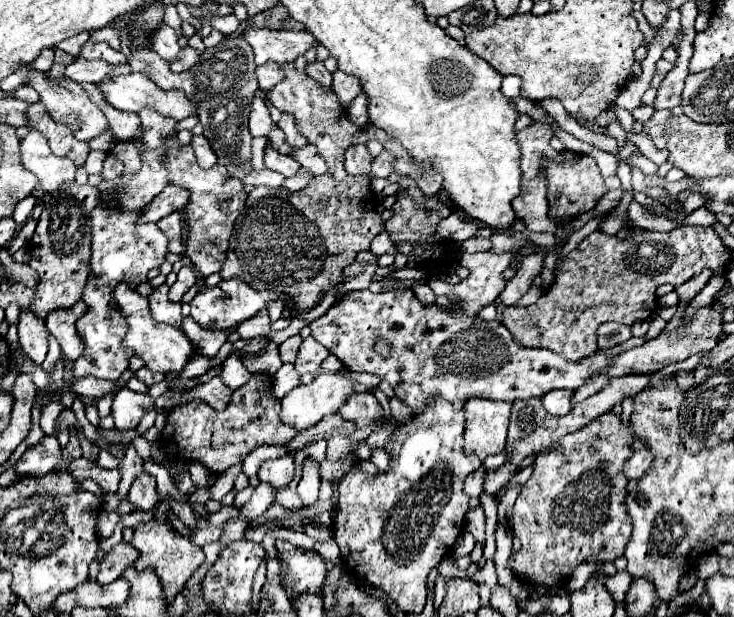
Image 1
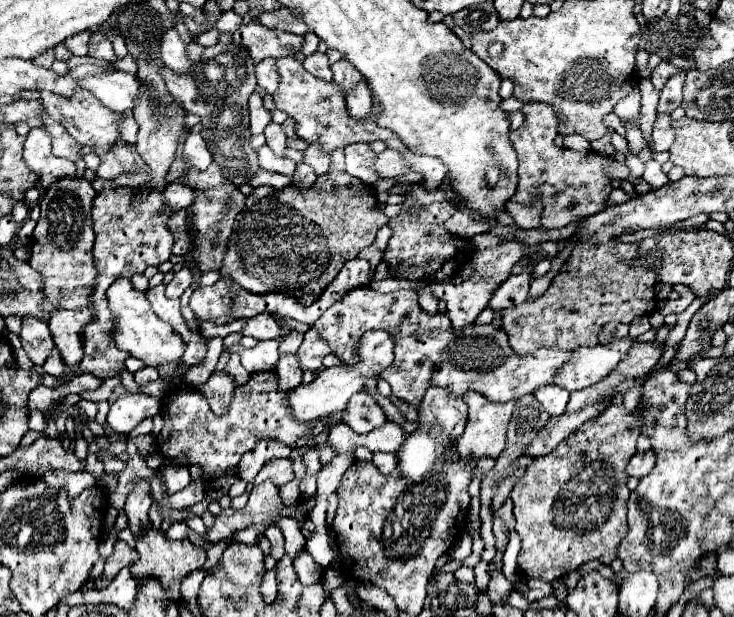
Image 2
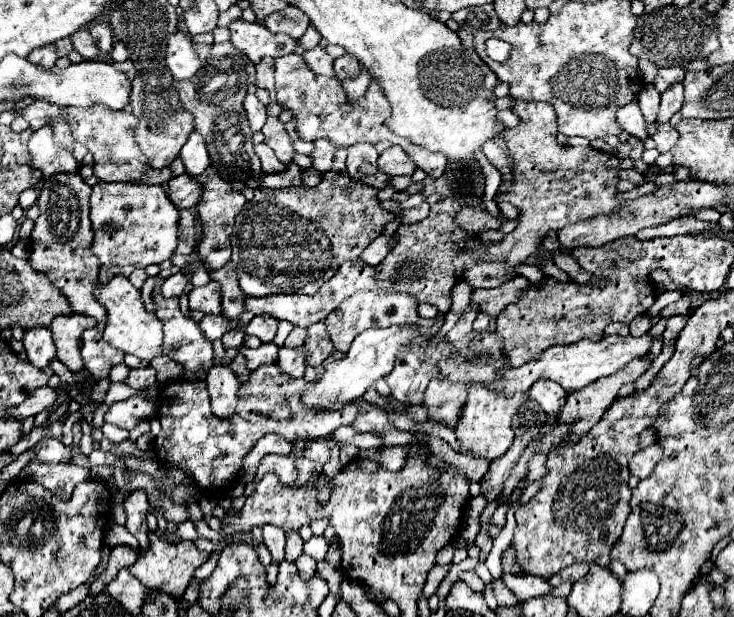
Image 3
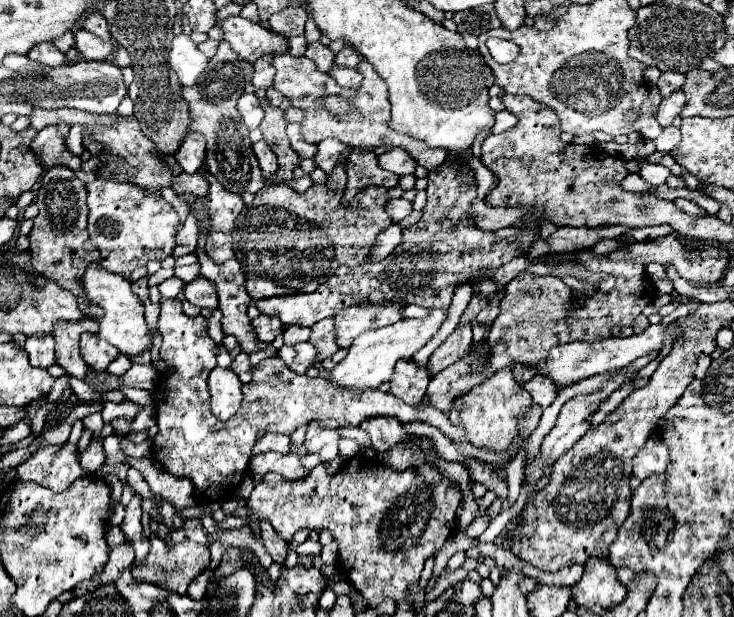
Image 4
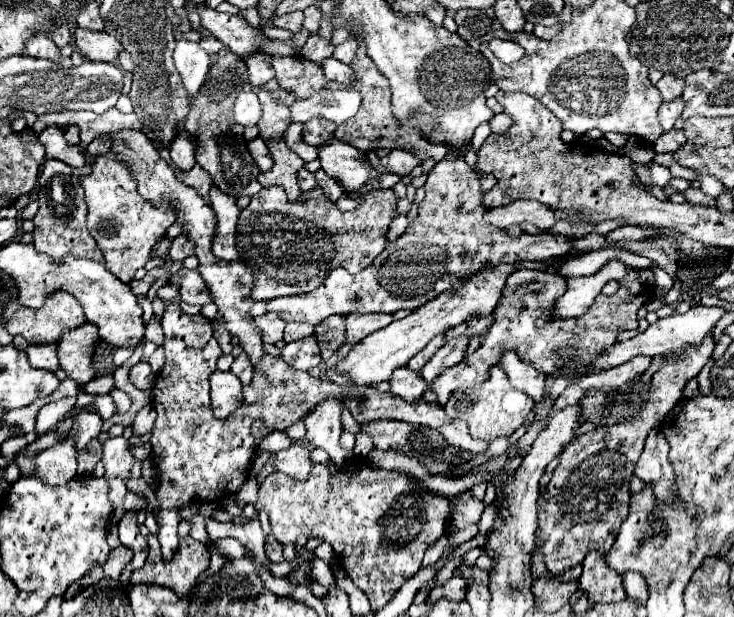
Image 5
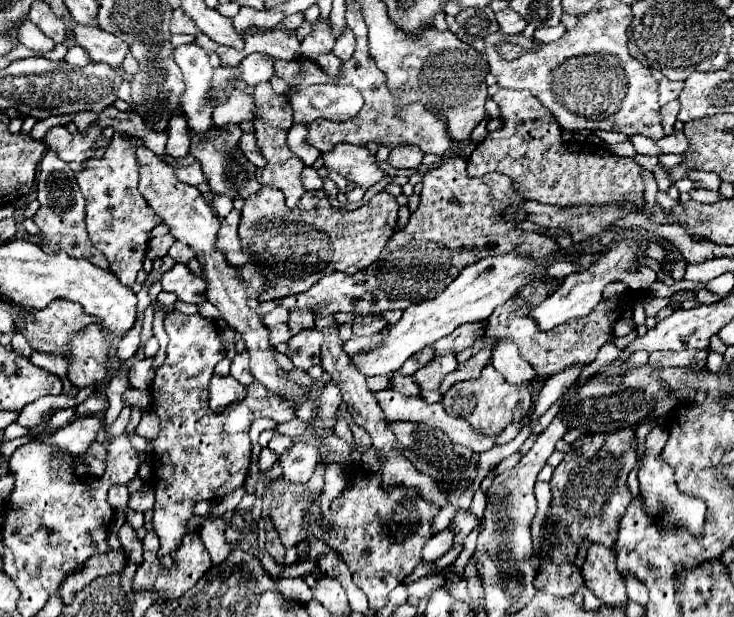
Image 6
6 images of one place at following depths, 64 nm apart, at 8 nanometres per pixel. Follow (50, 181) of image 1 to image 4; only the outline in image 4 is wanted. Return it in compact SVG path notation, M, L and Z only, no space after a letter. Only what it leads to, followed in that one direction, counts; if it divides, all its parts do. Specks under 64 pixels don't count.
M48 126L48 128L40 130L38 136L32 140L32 148L40 156L42 166L46 166L46 168L50 168L52 164L64 164L64 166L72 168L74 172L78 172L82 168L80 156L72 154L64 146L64 138L60 136L56 126Z

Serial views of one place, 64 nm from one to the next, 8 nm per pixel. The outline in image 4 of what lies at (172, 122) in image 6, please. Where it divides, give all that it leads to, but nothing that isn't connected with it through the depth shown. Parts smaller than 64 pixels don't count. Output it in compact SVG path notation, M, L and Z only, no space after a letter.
M192 132L192 134L188 134L184 138L184 142L180 144L180 148L174 152L174 158L176 158L176 162L182 166L182 170L186 174L192 174L192 172L196 172L196 168L202 166L204 152L206 152L204 136Z

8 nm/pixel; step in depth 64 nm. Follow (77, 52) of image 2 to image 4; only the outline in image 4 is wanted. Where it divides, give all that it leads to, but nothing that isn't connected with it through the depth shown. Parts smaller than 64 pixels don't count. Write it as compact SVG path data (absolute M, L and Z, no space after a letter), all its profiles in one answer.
M86 30L76 32L76 50L84 56L84 60L110 60L116 54L116 46L112 40L104 42L96 34L90 34Z

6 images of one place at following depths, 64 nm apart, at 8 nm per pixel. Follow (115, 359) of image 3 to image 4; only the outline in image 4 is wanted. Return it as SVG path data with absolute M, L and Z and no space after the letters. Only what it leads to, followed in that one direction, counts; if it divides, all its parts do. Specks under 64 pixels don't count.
M84 334L80 346L84 352L84 360L88 360L90 368L94 370L106 370L108 364L120 354L108 342L102 342L96 334Z

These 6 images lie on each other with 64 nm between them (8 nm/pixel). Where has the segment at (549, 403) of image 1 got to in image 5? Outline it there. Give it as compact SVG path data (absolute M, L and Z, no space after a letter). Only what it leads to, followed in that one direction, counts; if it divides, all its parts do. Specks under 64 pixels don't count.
M514 350L510 352L504 352L498 366L506 372L508 380L512 382L512 386L520 392L526 392L532 400L540 402L548 396L548 390L546 390L546 374L540 374L536 372L528 362L520 360L516 356Z

